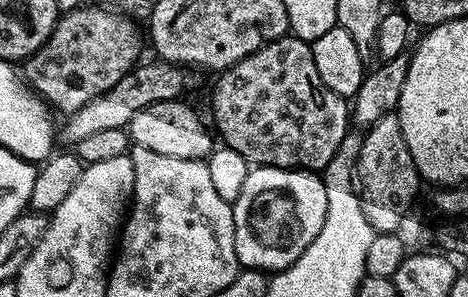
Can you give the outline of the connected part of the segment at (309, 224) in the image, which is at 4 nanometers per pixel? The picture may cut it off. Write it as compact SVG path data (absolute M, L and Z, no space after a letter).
M253 166L247 174L247 182L243 182L243 191L232 206L238 265L245 270L276 274L290 268L323 228L327 190L324 179L315 172Z

